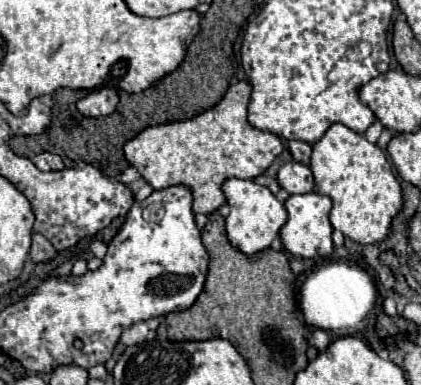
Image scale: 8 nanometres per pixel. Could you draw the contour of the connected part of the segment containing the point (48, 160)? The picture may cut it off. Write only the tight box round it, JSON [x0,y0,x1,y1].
[32,152,64,170]

